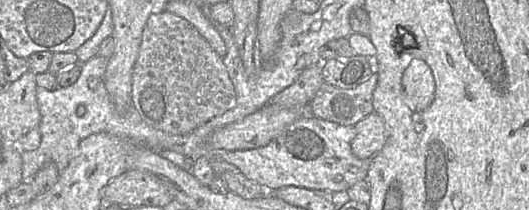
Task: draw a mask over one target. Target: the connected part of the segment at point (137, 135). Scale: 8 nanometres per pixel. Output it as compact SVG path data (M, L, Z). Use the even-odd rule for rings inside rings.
M96 55L82 64L81 74L73 85L59 87L53 91L37 87L36 97L41 114L41 144L37 150L21 152L22 182L33 181L37 172L49 162L54 163L61 174L77 155L80 143L92 134L116 135L152 149L173 150L175 146L181 146L182 135L169 134L146 124L134 106L126 113L117 109L105 87L108 62L109 58ZM79 105L86 108L83 116L77 115Z

